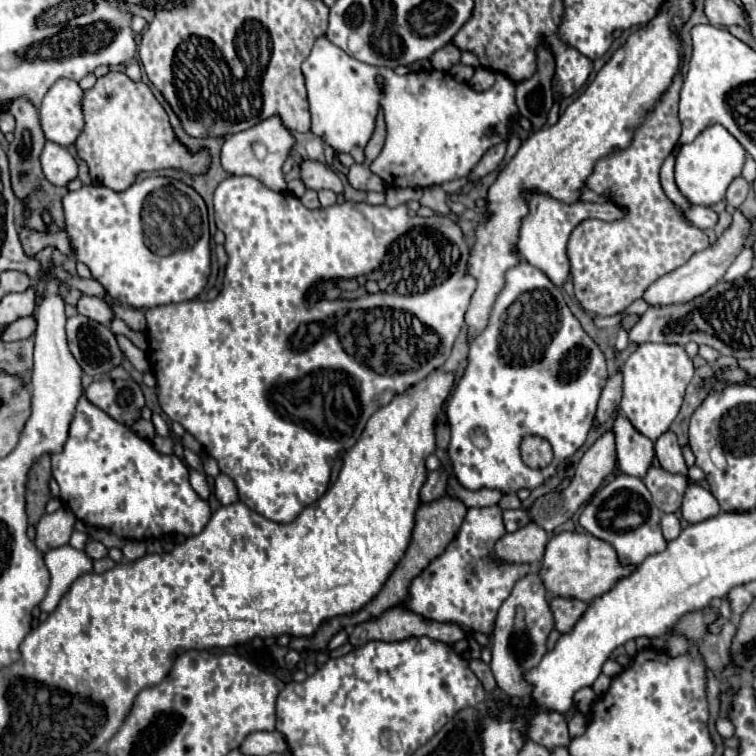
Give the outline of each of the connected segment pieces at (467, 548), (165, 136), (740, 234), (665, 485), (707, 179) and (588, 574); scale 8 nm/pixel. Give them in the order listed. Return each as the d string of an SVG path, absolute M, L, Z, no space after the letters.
M497 504L487 508L469 508L449 548L445 548L445 552L437 556L437 560L433 560L433 564L413 580L413 584L409 584L409 600L401 606L429 620L459 624L467 632L475 628L489 636L493 632L493 620L499 606L513 590L513 584L531 570L529 564L489 564L489 548L505 536L501 516L503 510Z
M109 72L99 78L83 98L85 128L77 138L77 154L89 166L93 184L101 184L113 192L129 188L137 174L159 168L183 168L189 174L201 174L209 168L209 154L189 154L175 138L167 112L155 100L153 92L143 82L129 80L123 72Z
M735 212L733 214L733 222L731 226L717 238L715 244L711 244L709 248L697 252L685 266L679 266L677 270L665 274L663 278L659 278L657 282L653 282L645 294L643 294L643 300L651 306L657 306L657 304L679 304L679 302L689 302L697 296L701 296L703 292L707 292L711 286L715 286L721 276L725 276L729 264L737 258L737 254L743 250L747 238L751 234L751 220L747 216L743 216L741 212Z
M651 466L643 482L661 512L677 512L681 508L685 488L689 486L689 478L685 474L671 474L661 466Z
M721 124L705 128L693 142L683 144L675 162L675 184L691 204L713 206L725 198L729 184L741 174L745 162L745 150Z
M561 532L547 542L541 578L543 578L545 588L549 592L553 592L555 596L577 598L577 600L589 602L589 600L609 592L609 588L613 588L613 584L617 584L617 580L621 580L621 576L629 576L629 572L633 572L633 568L635 568L635 564L621 564L615 548L609 542L599 540L591 534Z

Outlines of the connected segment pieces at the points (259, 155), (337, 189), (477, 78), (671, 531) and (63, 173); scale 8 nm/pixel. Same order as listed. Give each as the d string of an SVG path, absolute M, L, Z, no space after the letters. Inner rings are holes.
M271 116L269 120L263 120L245 132L227 136L221 148L221 166L225 168L227 174L235 174L235 176L247 174L257 178L261 184L265 184L271 190L285 192L287 182L281 168L293 148L295 148L295 136L289 132L289 128L285 128L285 124L281 124L279 116Z
M305 160L301 164L301 180L309 190L333 190L335 194L343 194L343 184L339 176L325 164Z
M479 68L479 70L475 72L475 76L471 78L469 84L471 84L475 90L487 90L487 88L493 86L493 82L495 82L495 72L493 72L493 70Z
M663 514L661 518L661 528L663 528L663 538L669 542L669 540L675 540L681 532L681 526L679 526L679 518L675 514Z
M45 142L43 154L41 154L41 168L45 178L55 186L65 186L69 180L77 176L75 158L67 152L67 148L55 142Z

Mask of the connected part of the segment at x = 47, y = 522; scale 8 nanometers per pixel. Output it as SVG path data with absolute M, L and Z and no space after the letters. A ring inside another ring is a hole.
M59 508L53 514L45 514L39 520L37 532L35 532L37 550L41 554L45 554L47 550L53 550L53 548L69 544L69 538L71 538L71 532L73 532L73 524L75 524L75 516L67 508Z

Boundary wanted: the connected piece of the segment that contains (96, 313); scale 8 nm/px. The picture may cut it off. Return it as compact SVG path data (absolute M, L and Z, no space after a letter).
M81 296L79 304L77 304L77 310L79 310L83 316L87 316L87 318L97 320L99 324L109 326L109 324L113 322L113 312L111 312L111 308L107 306L107 302L101 300L101 298Z

